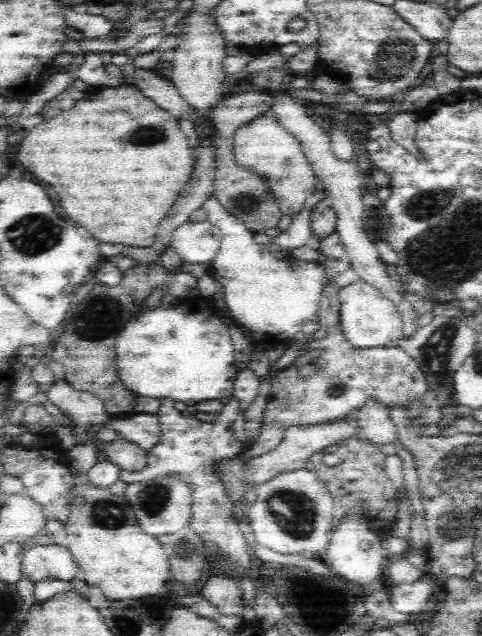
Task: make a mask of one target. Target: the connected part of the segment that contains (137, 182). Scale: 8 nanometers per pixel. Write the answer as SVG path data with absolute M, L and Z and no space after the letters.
M128 82L118 87L97 89L96 94L90 95L98 97L92 97L92 101L78 101L70 111L62 111L54 119L20 135L17 161L38 181L52 185L64 213L98 241L148 247L155 240L156 225L168 215L195 169L191 138L180 130L175 117Z

